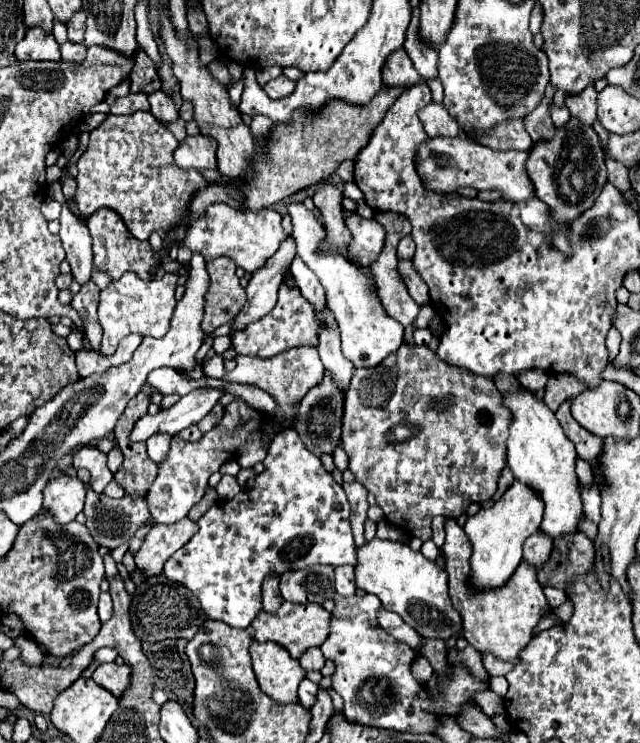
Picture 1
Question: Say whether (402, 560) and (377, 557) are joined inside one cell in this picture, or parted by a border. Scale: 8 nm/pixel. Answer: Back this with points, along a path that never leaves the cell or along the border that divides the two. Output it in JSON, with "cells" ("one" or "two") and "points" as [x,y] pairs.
{"cells":"one","points":[[386,549]]}

